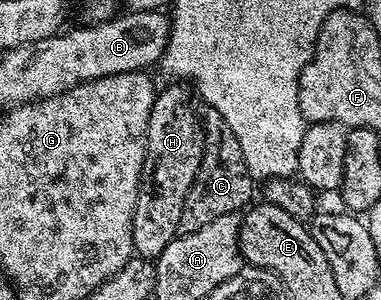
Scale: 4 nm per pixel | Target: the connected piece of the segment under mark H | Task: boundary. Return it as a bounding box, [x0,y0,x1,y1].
[132,81,204,260]

